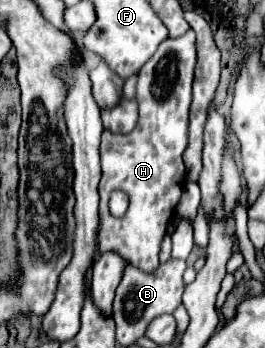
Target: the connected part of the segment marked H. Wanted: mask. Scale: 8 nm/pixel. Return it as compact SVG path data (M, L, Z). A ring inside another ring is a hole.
M190 29L178 39L166 39L150 61L138 71L136 101L140 105L140 119L132 133L110 135L102 133L100 159L100 251L118 251L126 261L144 273L158 269L158 253L166 235L166 225L176 213L182 195L186 169L182 153L188 141L188 109L192 97L196 47L194 31ZM124 191L130 199L124 217L112 217L108 209L110 193Z

